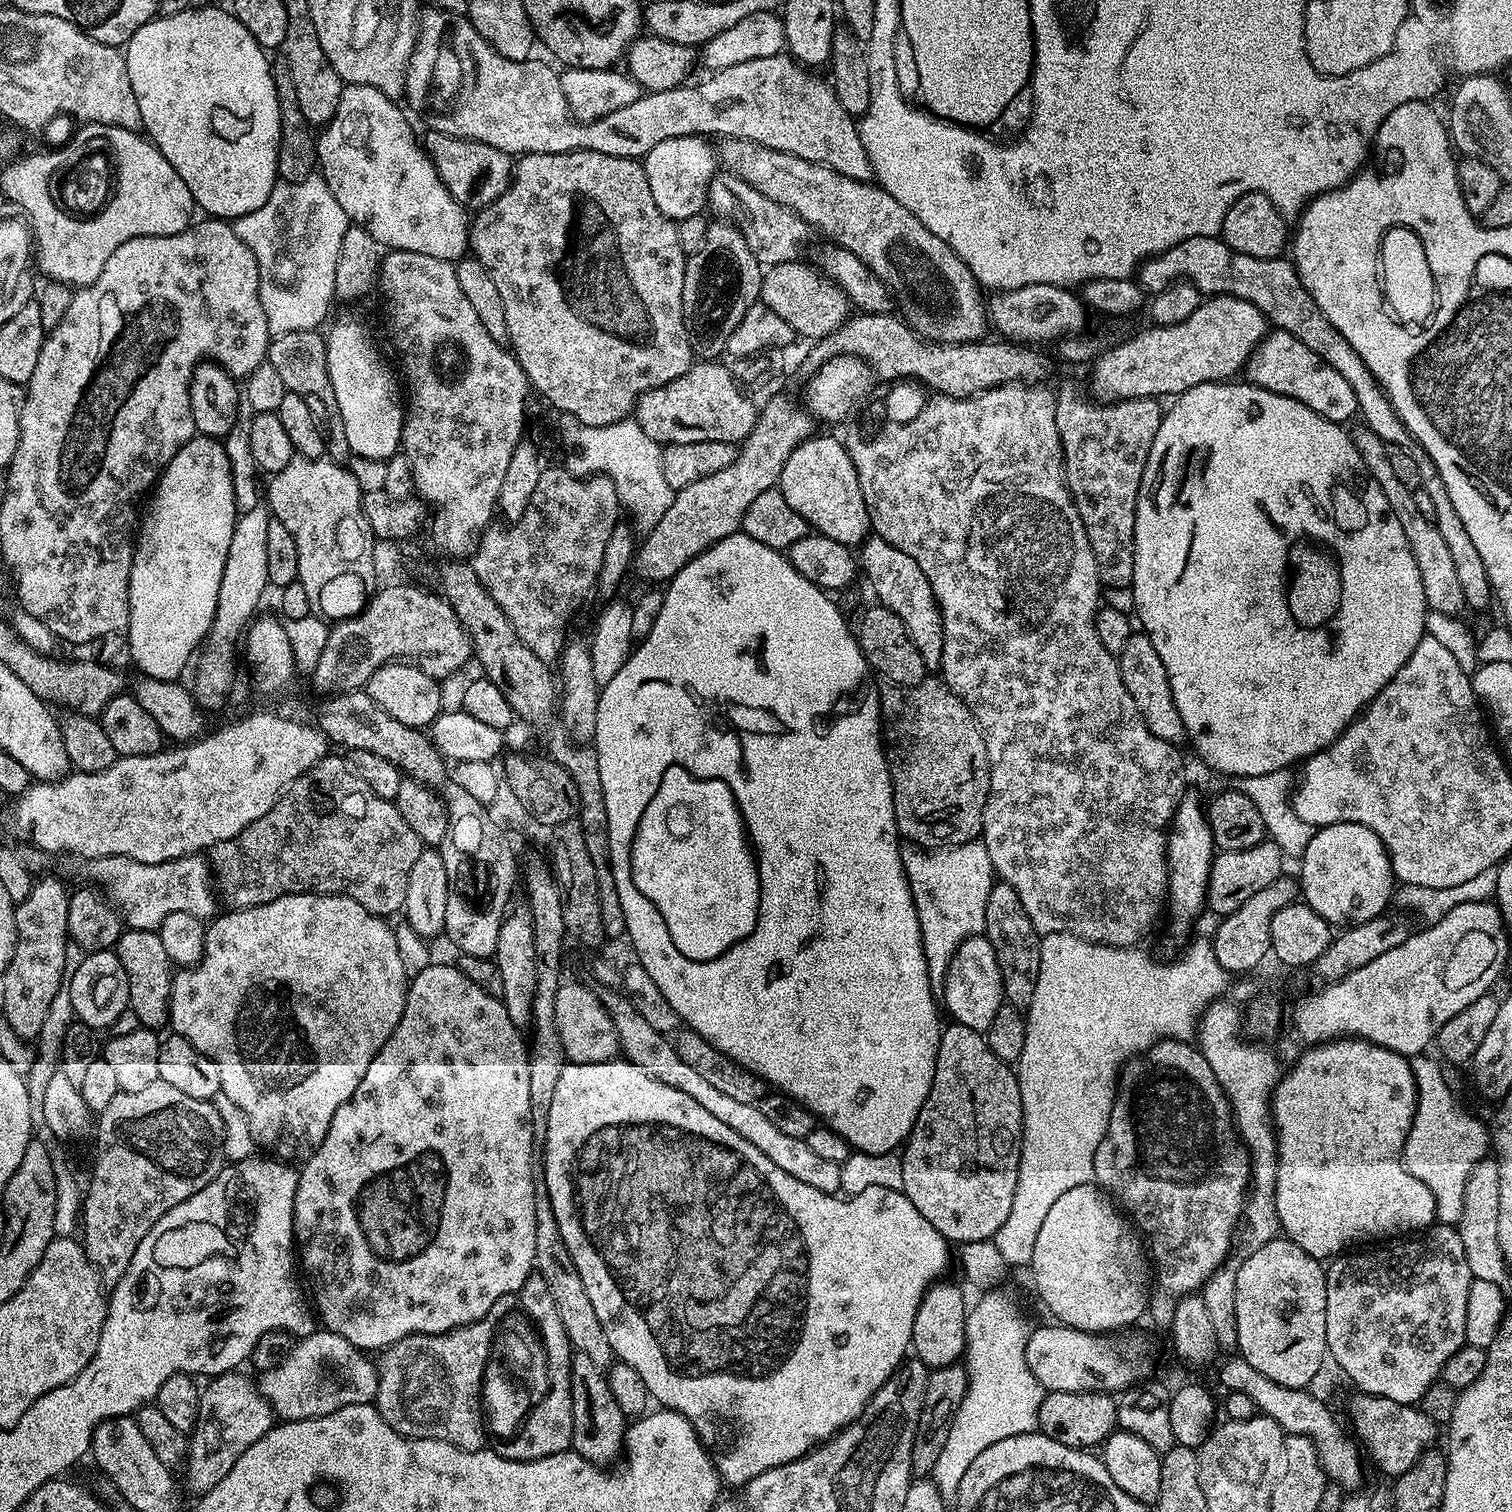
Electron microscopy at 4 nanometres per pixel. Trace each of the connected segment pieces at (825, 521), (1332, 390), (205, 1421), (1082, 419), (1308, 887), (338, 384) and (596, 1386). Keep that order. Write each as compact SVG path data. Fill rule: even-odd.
M813 434L808 440L803 440L790 458L786 458L778 487L791 508L798 510L798 514L806 518L809 529L819 535L849 546L859 546L868 539L868 507L858 482L858 470L854 470L850 454L837 437L835 440L832 436Z
M1269 331L1250 354L1246 365L1247 372L1247 383L1257 384L1260 388L1282 394L1286 398L1294 398L1335 424L1343 425L1348 422L1344 420L1357 415L1356 398L1350 382L1346 382L1346 378L1342 378L1342 374L1338 374L1334 366L1318 358L1318 354L1310 350L1310 346L1298 342L1298 338L1294 338L1294 334L1289 332Z
M240 1370L224 1372L203 1385L196 1426L190 1433L188 1457L182 1468L188 1488L195 1494L206 1493L218 1486L218 1482L230 1474L234 1462L274 1427L273 1410L261 1394L257 1381L242 1373Z
M1064 384L1055 389L1058 438L1064 455L1064 481L1068 483L1078 518L1082 518L1082 526L1086 526L1086 538L1090 542L1090 550L1094 550L1101 585L1127 589L1134 578L1134 514L1138 490L1142 470L1146 470L1150 442L1154 442L1154 434L1158 434L1162 404L1159 399L1150 396L1097 402L1085 389L1084 392L1076 384Z
M1342 820L1317 827L1298 864L1298 888L1303 903L1309 904L1333 926L1361 924L1382 916L1393 899L1394 877L1388 852L1382 838L1361 824Z
M340 320L329 332L324 341L326 346L326 366L330 374L330 386L336 399L335 415L342 418L342 426L346 426L346 442L350 442L353 457L361 456L364 460L380 460L386 462L401 451L403 438L406 400L402 395L402 384L392 373L392 368L380 357L372 336L356 320Z
M573 1351L570 1380L574 1402L574 1434L571 1451L591 1461L592 1464L611 1465L621 1455L624 1446L626 1417L622 1410L618 1410L614 1394L610 1394L605 1369L600 1368L587 1354Z

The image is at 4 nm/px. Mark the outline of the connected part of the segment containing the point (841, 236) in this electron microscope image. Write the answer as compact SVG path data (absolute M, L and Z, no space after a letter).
M724 138L719 144L719 163L732 175L750 182L754 190L801 216L815 231L817 228L825 232L831 243L858 254L858 258L862 258L862 262L866 262L866 266L870 266L870 270L874 270L874 274L878 274L892 291L899 315L925 340L934 340L938 344L970 344L979 341L984 331L989 331L986 296L975 274L949 244L942 242L938 234L930 234L930 230L926 230L926 226L922 226L922 222L918 222L918 218L914 218L914 214L910 214L910 210L899 204L879 183L848 178L846 174L838 174L806 158L770 150L749 140Z

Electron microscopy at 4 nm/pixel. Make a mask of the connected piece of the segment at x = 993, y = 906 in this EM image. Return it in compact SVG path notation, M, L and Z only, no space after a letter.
M1003 882L992 885L986 901L986 916L983 935L987 936L990 946L994 946L994 954L998 958L998 966L1004 977L1004 999L1009 1004L1026 1006L1032 1000L1036 985L1034 973L1040 961L1041 933L1034 930L1026 910L1022 906L1022 898L1014 890L1014 886Z

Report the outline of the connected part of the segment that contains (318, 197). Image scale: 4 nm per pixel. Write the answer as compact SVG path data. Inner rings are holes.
M314 174L297 184L277 182L264 205L237 218L234 227L258 264L260 301L269 337L317 331L334 305L334 270L342 238L350 227L346 210L338 206L323 176Z

